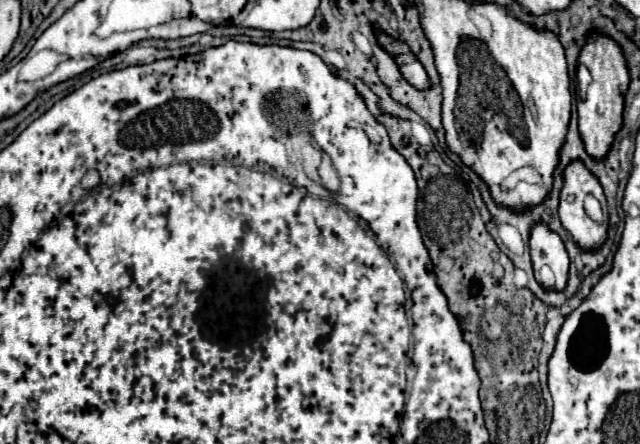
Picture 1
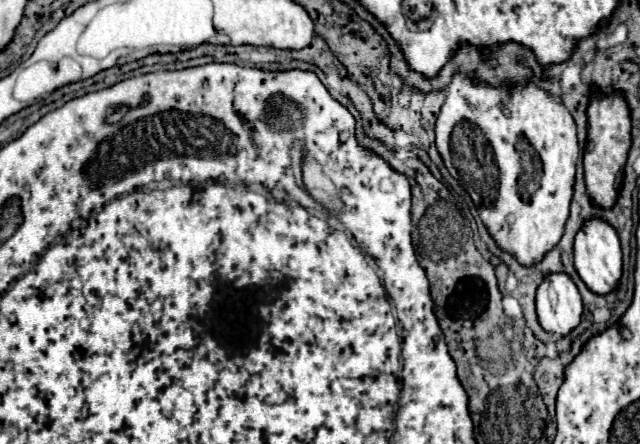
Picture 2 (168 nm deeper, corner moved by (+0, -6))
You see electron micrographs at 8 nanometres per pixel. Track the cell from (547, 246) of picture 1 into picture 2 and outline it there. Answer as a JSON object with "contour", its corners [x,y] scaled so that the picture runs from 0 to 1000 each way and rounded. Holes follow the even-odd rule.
{"contour":[[[863,617],[863,622],[856,622],[844,658],[853,658],[856,649],[866,658],[869,671],[866,676],[856,676],[853,662],[844,662],[841,667],[838,694],[841,694],[844,734],[853,748],[863,748],[863,752],[872,752],[872,757],[888,757],[906,730],[906,716],[909,716],[909,671],[906,671],[906,658],[903,658],[900,640],[884,617]]]}

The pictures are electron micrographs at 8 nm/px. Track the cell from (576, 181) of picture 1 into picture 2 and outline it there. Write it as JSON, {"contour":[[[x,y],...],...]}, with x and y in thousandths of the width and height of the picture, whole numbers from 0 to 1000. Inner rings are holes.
{"contour":[[[919,495],[909,518],[900,527],[897,545],[897,599],[916,640],[916,649],[928,662],[947,667],[959,653],[966,653],[969,626],[972,626],[972,559],[963,518],[947,505],[944,495]]]}

